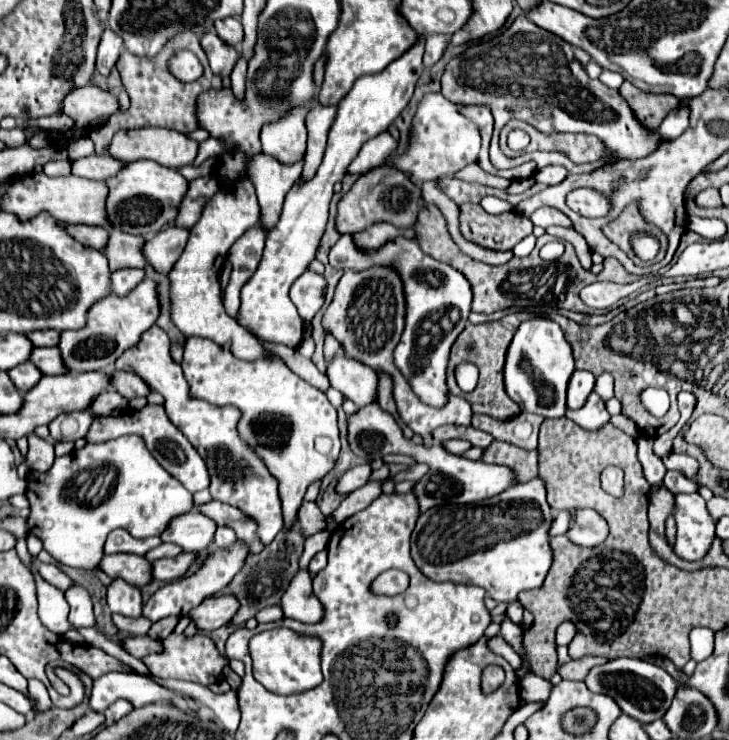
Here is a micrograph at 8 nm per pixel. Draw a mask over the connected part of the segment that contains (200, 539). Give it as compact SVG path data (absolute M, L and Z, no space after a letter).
M191 510L183 516L177 516L163 532L161 540L179 544L185 552L199 552L213 542L215 530L217 524L209 516Z

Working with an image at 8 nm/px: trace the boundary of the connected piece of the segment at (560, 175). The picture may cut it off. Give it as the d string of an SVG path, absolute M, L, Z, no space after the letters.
M550 165L537 171L534 178L537 183L553 186L561 183L568 172L563 166Z

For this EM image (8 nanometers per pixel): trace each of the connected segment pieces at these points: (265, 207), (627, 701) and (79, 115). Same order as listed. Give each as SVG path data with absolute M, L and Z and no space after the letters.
M257 154L251 160L249 174L257 190L263 228L267 228L267 224L275 224L275 216L279 216L279 208L283 204L287 188L291 188L301 172L303 160L295 164L283 164L269 154Z
M615 658L603 666L595 666L587 674L585 684L591 692L611 696L625 714L639 720L641 724L651 724L663 718L677 690L677 682L663 668L637 658Z
M97 86L75 88L67 94L63 102L63 114L73 118L77 128L87 126L93 120L111 116L119 110L119 100L113 92L101 90Z

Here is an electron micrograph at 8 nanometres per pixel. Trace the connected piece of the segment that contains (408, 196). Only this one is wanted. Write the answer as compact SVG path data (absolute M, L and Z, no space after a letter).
M385 164L361 174L361 178L353 184L353 188L341 198L337 214L337 230L341 234L347 232L357 234L377 222L391 222L395 228L405 230L415 224L421 204L423 204L421 188L417 184L411 184L411 178L405 172Z

